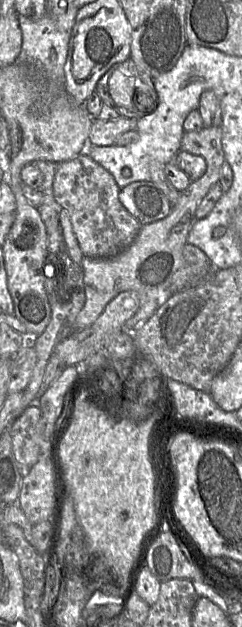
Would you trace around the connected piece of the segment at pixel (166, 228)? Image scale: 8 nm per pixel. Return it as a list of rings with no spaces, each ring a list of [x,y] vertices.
[[[221,126],[185,132],[181,140],[181,150],[204,157],[207,164],[206,172],[180,193],[177,203],[168,216],[156,222],[141,225],[133,243],[121,254],[111,258],[83,257],[80,265],[83,270],[86,299],[83,308],[75,318],[75,329],[84,329],[94,323],[106,305],[119,293],[133,291],[139,296],[139,308],[124,324],[124,330],[133,332],[150,319],[173,295],[171,279],[175,272],[186,264],[183,247],[187,244],[188,233],[196,221],[196,210],[209,190],[219,182],[221,168],[225,162]]]

